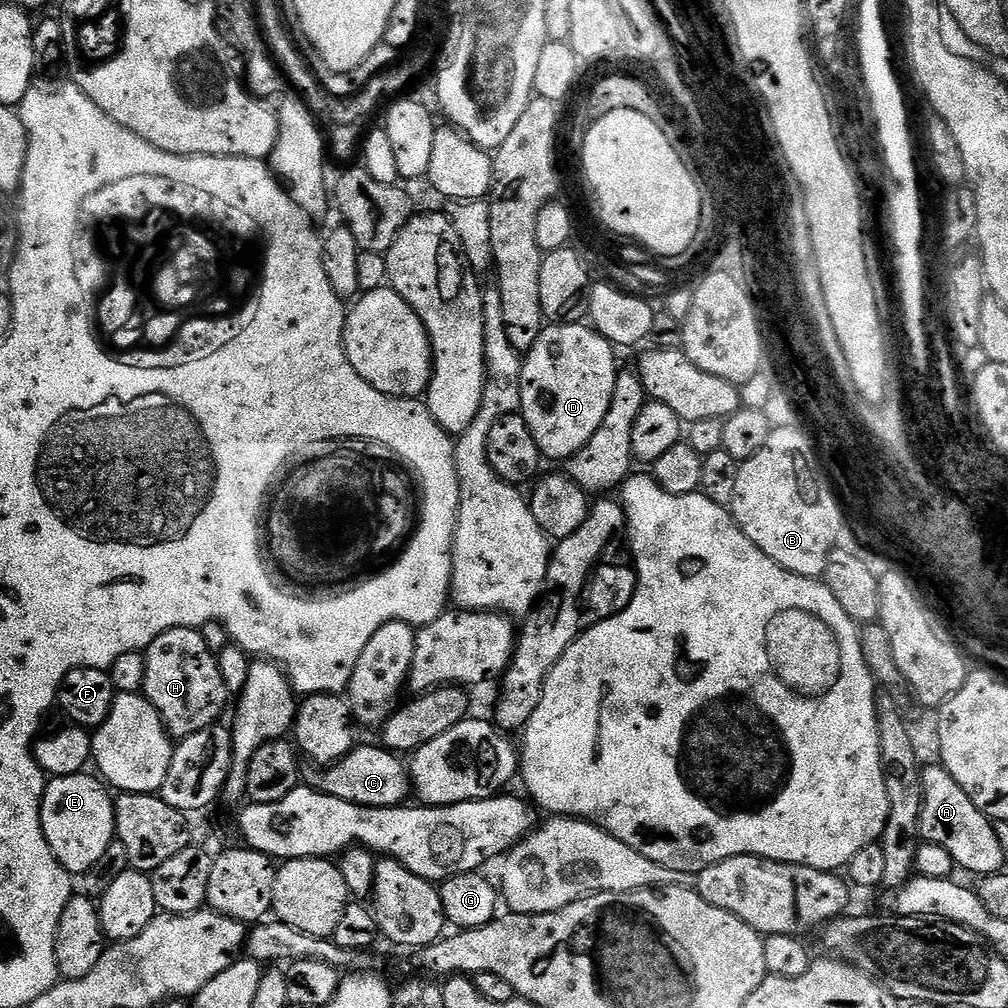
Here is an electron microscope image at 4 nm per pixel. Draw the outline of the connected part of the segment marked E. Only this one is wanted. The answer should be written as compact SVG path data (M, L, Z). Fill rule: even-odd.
M79 772L73 776L57 776L47 781L44 800L40 803L42 830L56 861L67 872L82 874L102 858L106 846L116 839L116 805L114 796L103 779Z

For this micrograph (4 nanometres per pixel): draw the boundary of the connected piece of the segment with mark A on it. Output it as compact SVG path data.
M939 763L925 767L920 773L920 781L924 783L922 798L922 814L920 815L920 835L927 843L937 844L950 854L953 865L957 869L965 868L973 872L976 878L995 876L1005 867L1006 858L1002 854L1002 842L998 842L996 825L988 815L978 810L974 802L954 782L954 778Z

